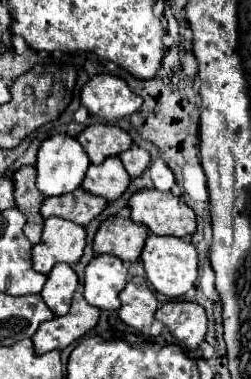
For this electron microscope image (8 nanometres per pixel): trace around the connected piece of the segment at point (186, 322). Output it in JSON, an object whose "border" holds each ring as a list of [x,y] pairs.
{"border":[[[173,300],[159,306],[155,318],[163,322],[171,334],[189,350],[195,350],[199,342],[203,342],[207,332],[207,316],[203,306],[185,302],[185,300]]]}

